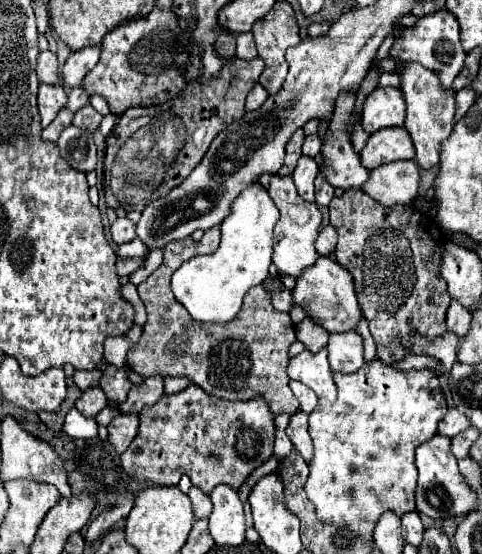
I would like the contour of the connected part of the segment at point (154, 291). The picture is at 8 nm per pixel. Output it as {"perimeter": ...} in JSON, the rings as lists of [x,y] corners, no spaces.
{"perimeter":[[[214,226],[204,232],[200,242],[192,238],[170,242],[164,248],[164,262],[154,270],[140,286],[138,294],[146,304],[148,322],[144,324],[144,334],[136,348],[128,352],[128,366],[140,376],[174,376],[190,378],[194,384],[204,388],[224,400],[252,400],[262,396],[270,412],[294,414],[298,412],[296,396],[288,386],[288,348],[296,340],[294,324],[286,312],[276,312],[270,306],[270,294],[264,286],[256,286],[244,296],[244,306],[240,314],[228,324],[206,324],[196,322],[184,310],[184,306],[174,298],[170,290],[170,278],[178,266],[198,254],[212,254],[220,244],[220,228]]]}

